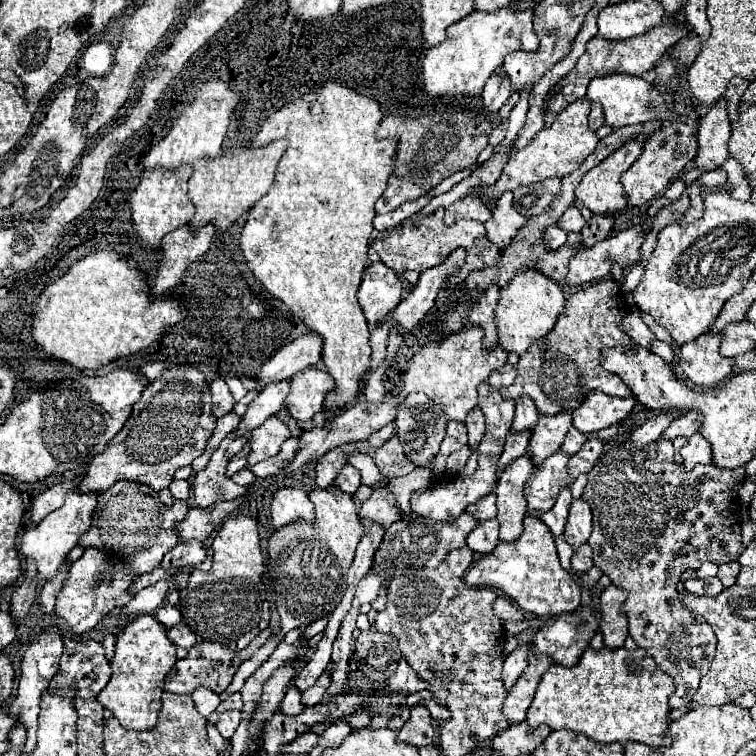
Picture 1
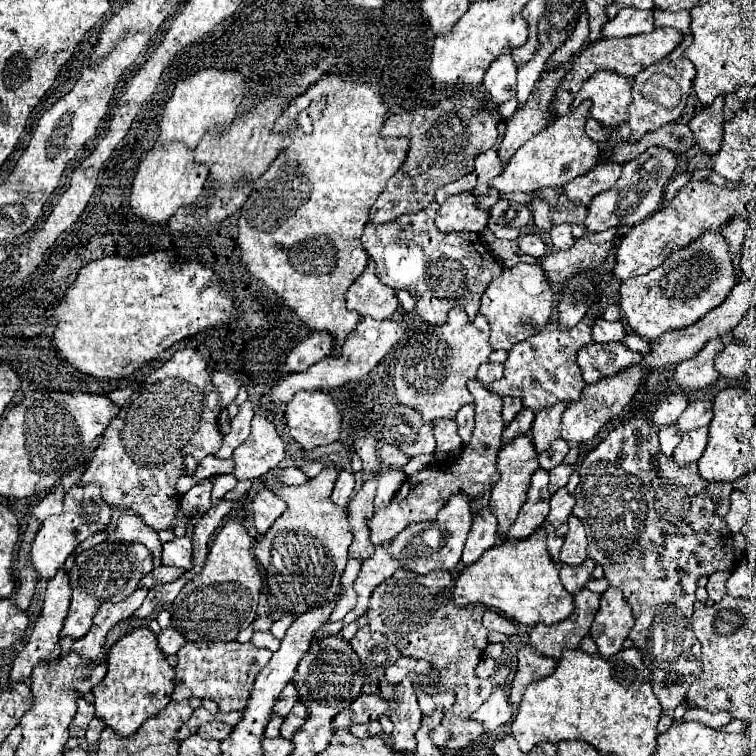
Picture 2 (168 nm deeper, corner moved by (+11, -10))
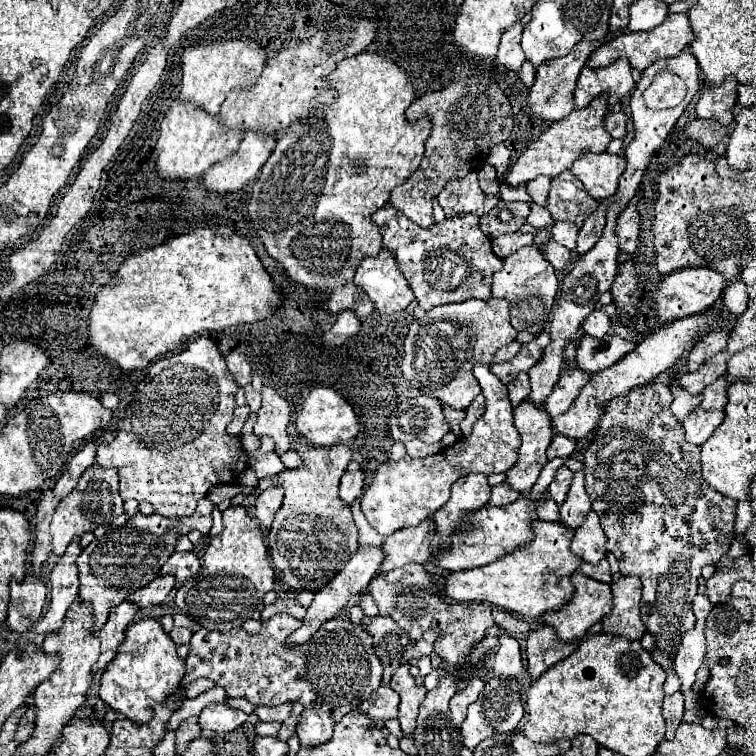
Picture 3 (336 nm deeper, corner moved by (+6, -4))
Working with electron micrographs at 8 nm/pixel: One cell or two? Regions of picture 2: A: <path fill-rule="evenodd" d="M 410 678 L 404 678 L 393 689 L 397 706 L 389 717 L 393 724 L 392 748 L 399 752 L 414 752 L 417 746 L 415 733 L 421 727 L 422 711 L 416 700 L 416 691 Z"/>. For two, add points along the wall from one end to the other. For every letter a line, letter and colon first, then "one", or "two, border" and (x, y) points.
A: one

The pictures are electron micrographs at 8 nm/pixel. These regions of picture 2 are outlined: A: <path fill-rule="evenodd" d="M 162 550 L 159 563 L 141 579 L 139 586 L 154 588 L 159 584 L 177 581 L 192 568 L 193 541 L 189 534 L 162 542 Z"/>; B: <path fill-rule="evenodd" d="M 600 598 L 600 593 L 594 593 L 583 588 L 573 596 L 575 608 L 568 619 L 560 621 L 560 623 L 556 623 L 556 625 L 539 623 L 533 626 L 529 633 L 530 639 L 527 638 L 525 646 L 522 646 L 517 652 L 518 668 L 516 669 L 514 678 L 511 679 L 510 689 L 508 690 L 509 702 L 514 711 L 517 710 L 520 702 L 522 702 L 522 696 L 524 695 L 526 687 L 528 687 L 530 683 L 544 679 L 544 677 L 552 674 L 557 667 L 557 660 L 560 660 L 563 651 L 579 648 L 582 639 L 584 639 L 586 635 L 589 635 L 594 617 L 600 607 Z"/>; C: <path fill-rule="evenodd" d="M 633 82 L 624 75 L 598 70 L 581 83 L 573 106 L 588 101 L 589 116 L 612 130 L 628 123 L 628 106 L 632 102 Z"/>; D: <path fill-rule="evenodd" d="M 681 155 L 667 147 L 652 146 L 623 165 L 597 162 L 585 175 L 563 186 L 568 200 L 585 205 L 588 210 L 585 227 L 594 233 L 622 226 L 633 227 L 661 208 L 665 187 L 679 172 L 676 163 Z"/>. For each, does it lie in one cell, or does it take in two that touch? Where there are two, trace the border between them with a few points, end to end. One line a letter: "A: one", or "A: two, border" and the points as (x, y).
A: two, border (159, 563), (178, 566), (186, 570)
B: two, border (526, 643), (537, 654), (542, 654), (545, 657), (556, 660)
C: one
D: two, border (622, 165), (620, 174), (615, 182), (606, 190), (600, 192), (586, 207)

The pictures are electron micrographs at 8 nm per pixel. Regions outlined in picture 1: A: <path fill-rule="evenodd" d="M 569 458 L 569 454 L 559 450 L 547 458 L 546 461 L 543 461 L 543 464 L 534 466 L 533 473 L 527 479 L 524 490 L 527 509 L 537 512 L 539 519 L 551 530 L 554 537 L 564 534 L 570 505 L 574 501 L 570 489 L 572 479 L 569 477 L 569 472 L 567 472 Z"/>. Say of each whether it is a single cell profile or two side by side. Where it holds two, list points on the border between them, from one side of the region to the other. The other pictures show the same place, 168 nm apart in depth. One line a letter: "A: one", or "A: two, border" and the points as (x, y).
A: two, border (569, 486), (564, 487), (557, 494), (551, 508), (537, 513)

